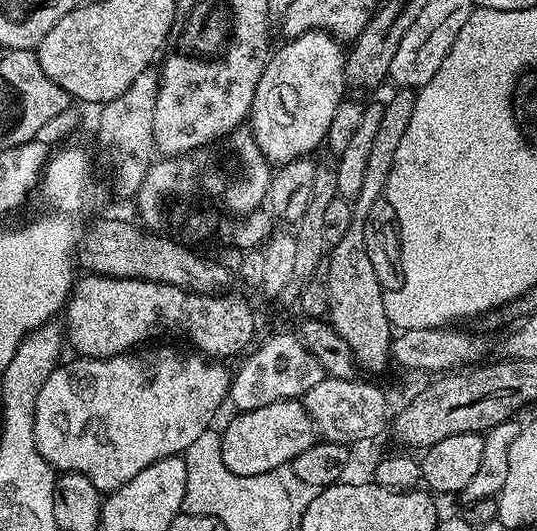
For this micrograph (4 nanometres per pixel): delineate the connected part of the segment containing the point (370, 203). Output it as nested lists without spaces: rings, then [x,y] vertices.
[[[363,179],[362,188],[351,201],[353,204],[350,228],[341,241],[332,244],[327,257],[325,278],[328,281],[328,320],[351,347],[358,366],[371,373],[381,372],[390,364],[393,326],[386,315],[384,288],[379,285],[371,257],[367,254],[364,225],[374,208],[375,201],[384,196],[386,185],[377,179]]]

